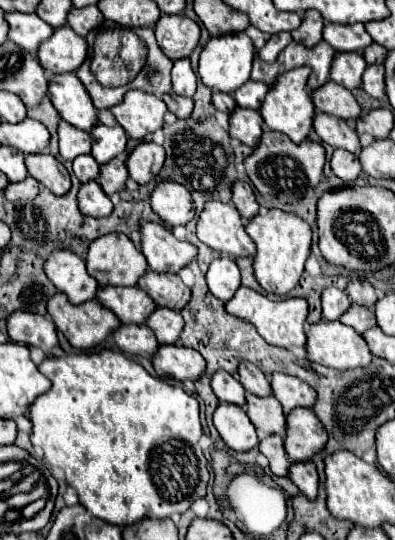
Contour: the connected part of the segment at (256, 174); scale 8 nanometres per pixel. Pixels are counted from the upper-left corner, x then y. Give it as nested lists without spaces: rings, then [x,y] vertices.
[[[265,132],[261,136],[259,146],[245,158],[245,170],[253,186],[259,194],[271,194],[275,198],[303,198],[307,190],[315,188],[323,176],[325,164],[325,150],[321,144],[303,140],[301,144],[293,144],[285,134],[279,132]]]

